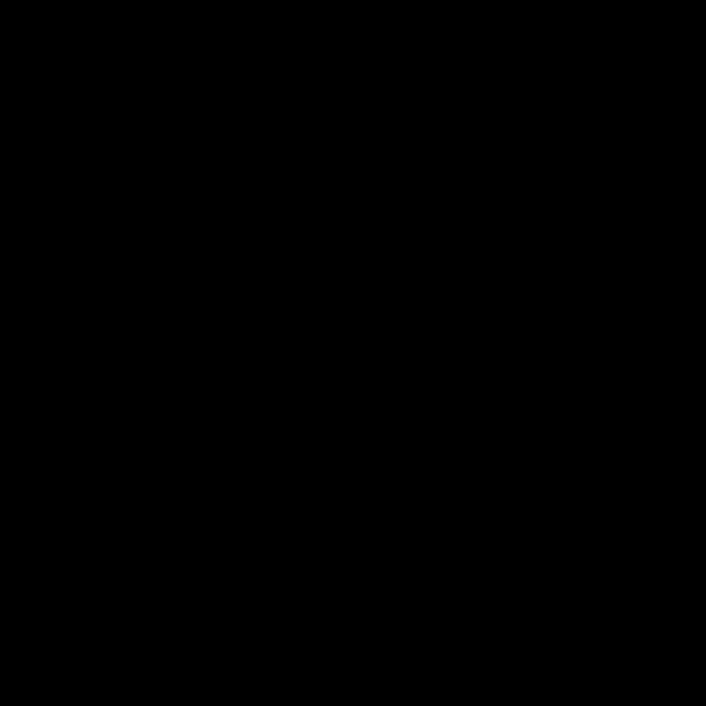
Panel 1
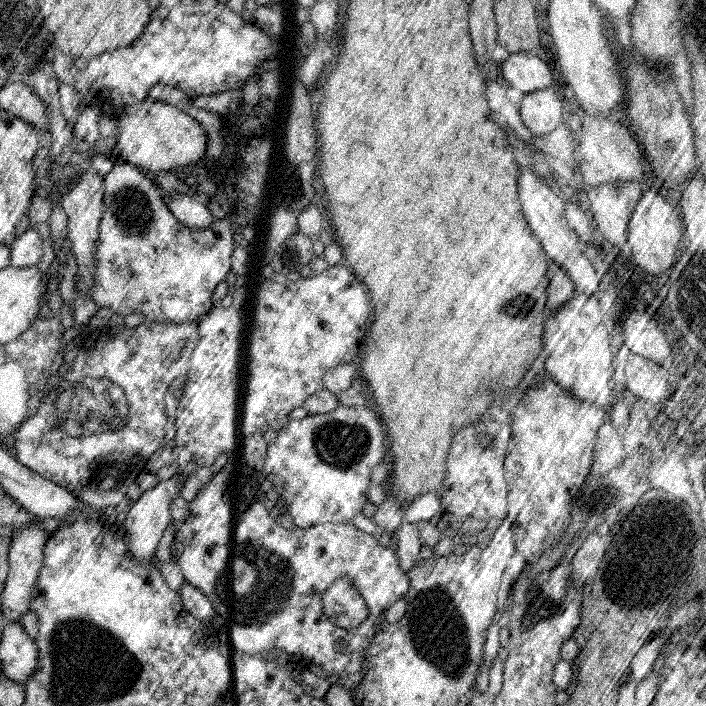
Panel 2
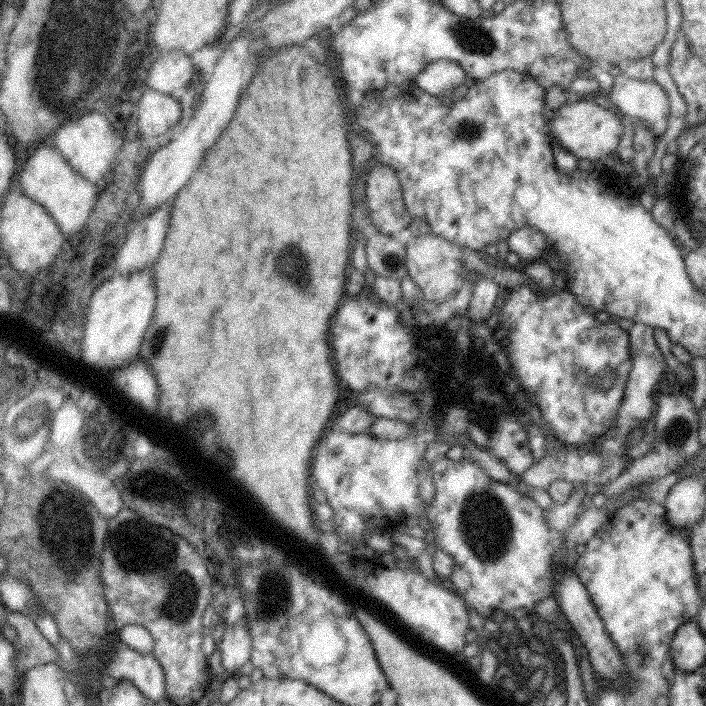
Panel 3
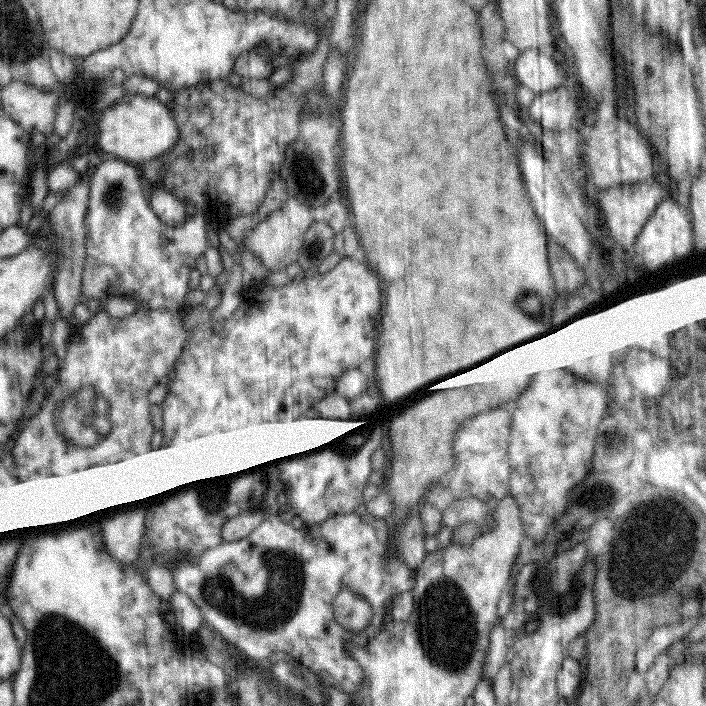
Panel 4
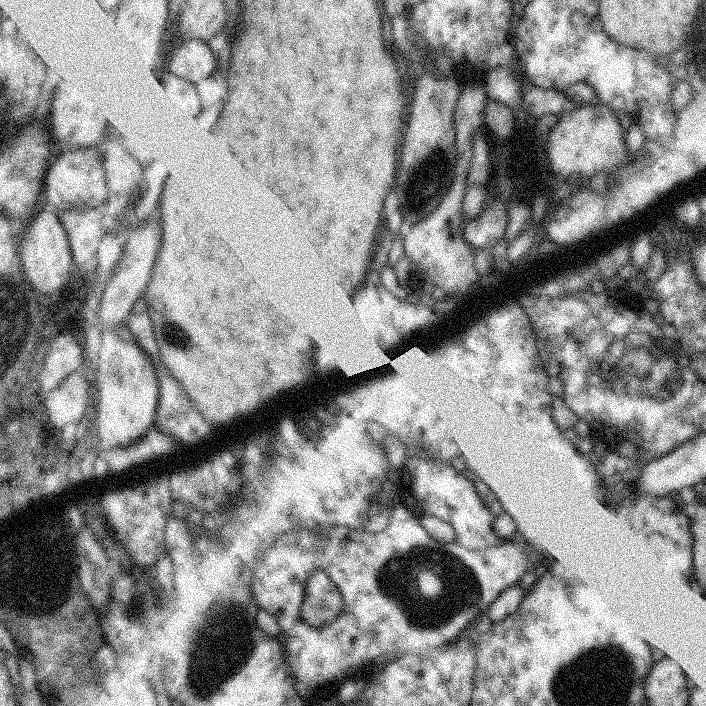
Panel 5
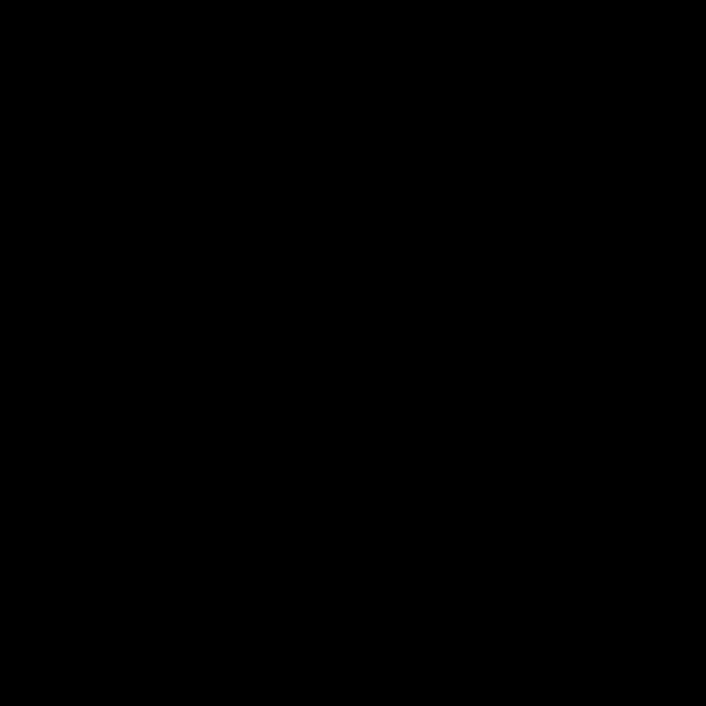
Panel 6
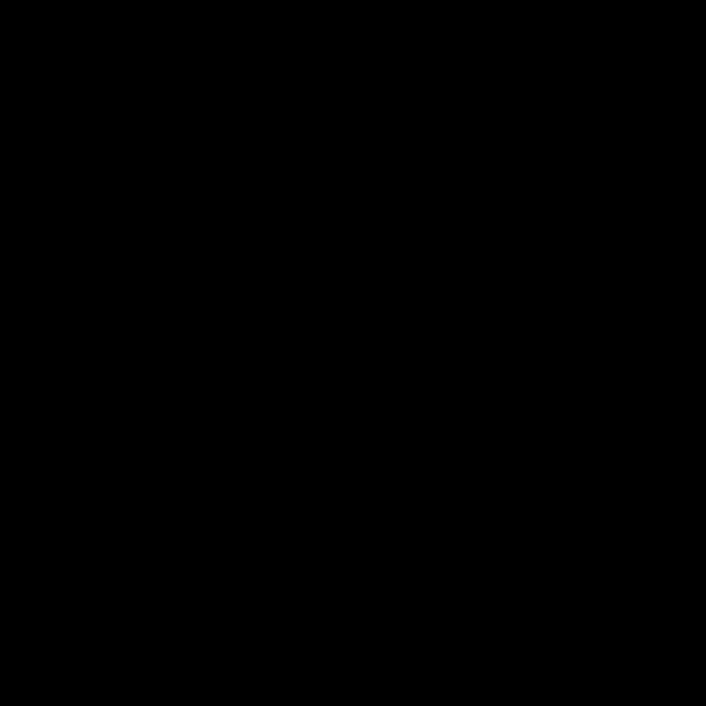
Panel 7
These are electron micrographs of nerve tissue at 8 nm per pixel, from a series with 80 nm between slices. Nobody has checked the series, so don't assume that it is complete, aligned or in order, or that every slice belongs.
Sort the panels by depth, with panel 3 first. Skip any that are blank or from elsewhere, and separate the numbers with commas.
3, 4, 2, 5

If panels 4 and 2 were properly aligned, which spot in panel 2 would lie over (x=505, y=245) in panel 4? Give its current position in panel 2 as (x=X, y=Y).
(x=495, y=257)

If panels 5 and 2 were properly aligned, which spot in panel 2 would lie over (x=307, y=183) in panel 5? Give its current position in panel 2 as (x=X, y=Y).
(x=417, y=189)

